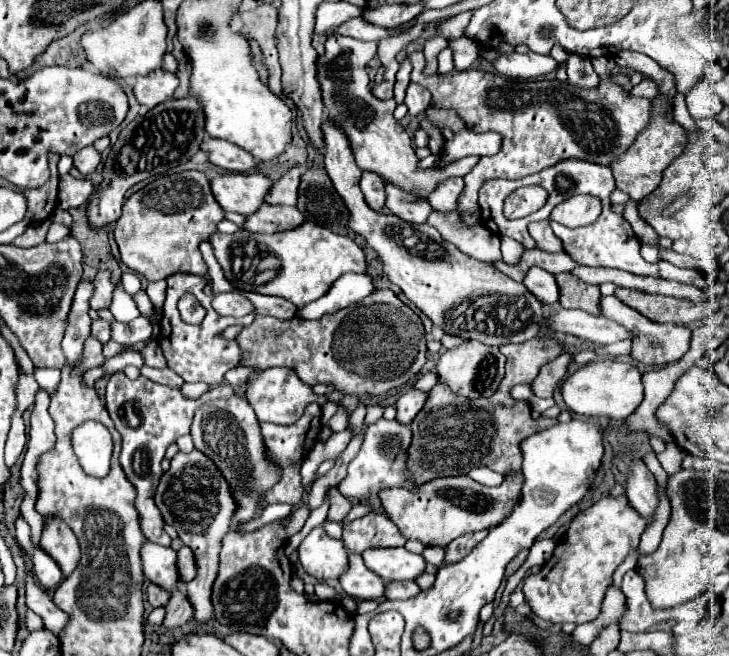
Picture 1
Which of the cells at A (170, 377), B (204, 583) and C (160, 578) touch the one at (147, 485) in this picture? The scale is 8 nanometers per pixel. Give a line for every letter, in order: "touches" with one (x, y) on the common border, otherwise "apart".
A: touches (159, 382)
B: touches (154, 500)
C: touches (159, 544)

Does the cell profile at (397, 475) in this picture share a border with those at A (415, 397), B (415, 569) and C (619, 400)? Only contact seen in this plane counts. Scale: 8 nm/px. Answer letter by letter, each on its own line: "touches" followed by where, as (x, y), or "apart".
A: touches (402, 422)
B: apart
C: apart

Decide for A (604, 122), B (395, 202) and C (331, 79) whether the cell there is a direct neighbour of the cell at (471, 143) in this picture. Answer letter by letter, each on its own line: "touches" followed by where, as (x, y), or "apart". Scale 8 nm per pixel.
A: touches (487, 131)
B: apart
C: touches (457, 159)

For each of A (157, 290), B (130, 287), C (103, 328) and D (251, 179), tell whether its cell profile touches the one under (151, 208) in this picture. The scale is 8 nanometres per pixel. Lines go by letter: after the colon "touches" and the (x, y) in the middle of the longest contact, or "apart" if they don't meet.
A: touches (157, 280)
B: touches (133, 271)
C: apart
D: touches (214, 196)

